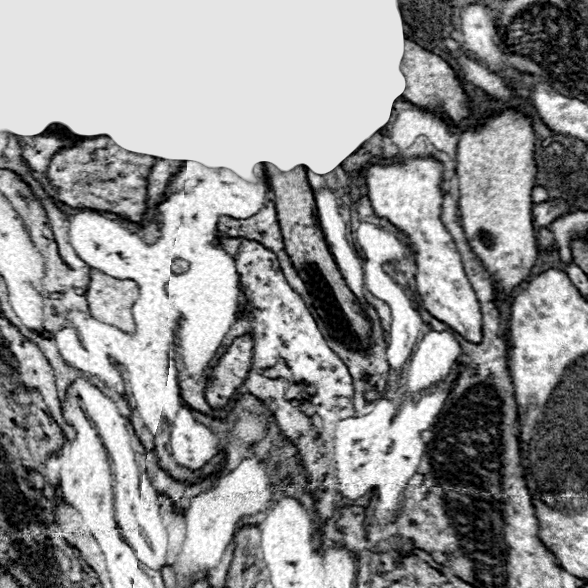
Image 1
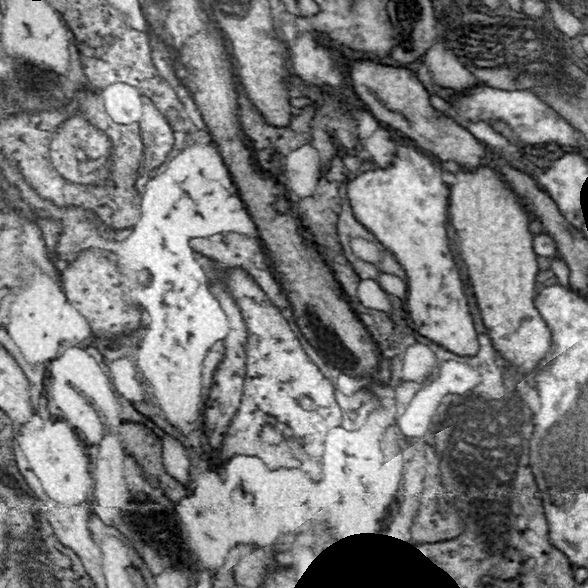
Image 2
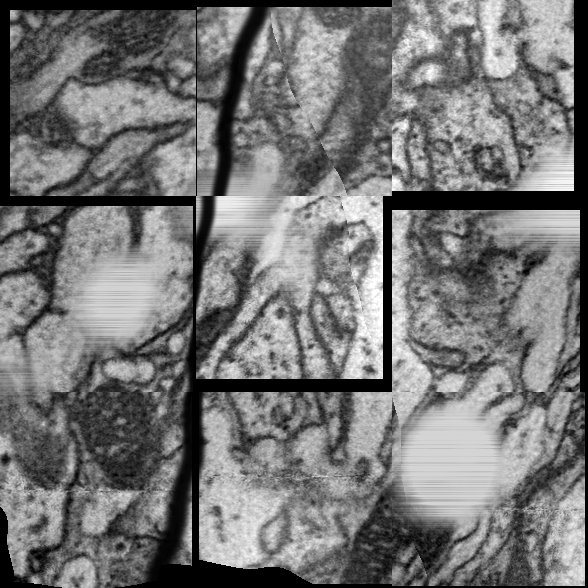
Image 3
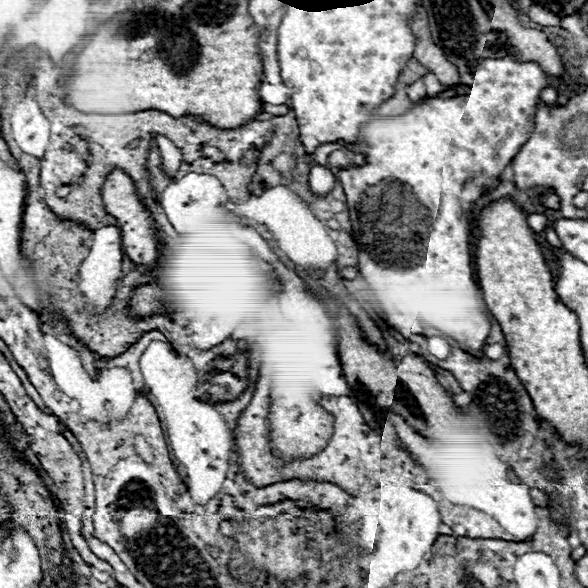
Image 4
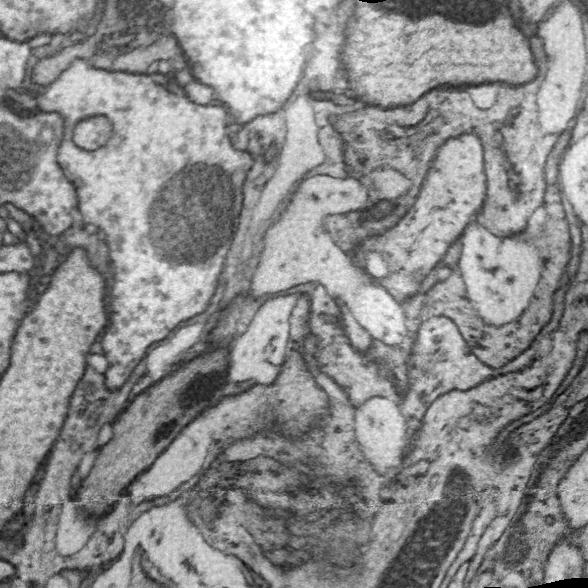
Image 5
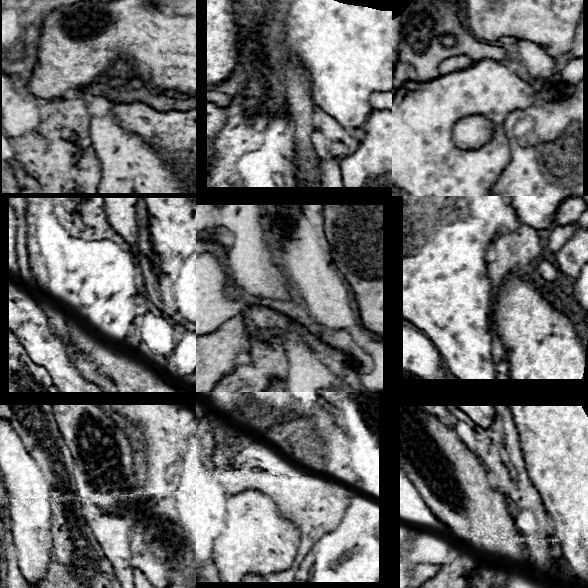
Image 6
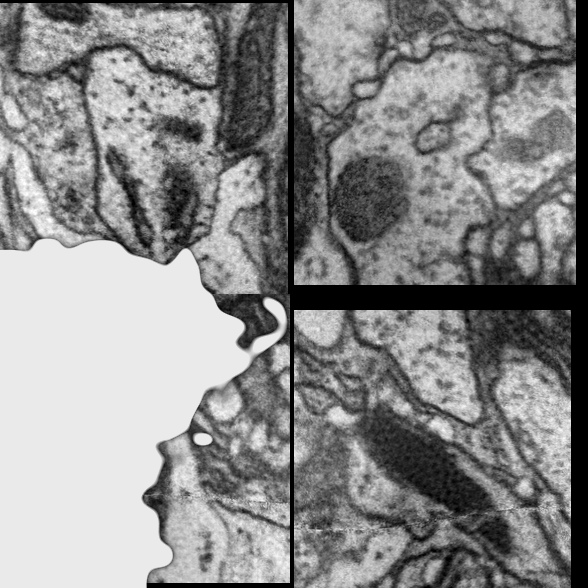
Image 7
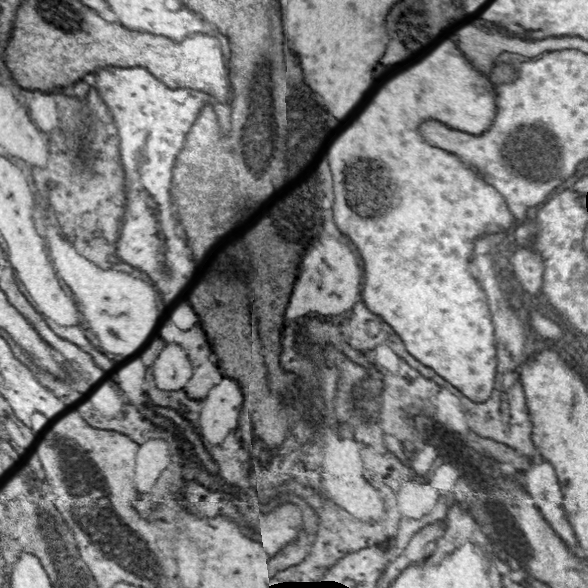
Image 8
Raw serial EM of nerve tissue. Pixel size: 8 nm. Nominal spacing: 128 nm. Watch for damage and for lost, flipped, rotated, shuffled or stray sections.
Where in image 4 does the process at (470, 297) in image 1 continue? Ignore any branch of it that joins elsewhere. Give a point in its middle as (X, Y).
(428, 176)

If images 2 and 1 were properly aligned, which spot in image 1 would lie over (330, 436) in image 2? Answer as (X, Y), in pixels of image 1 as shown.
(340, 421)

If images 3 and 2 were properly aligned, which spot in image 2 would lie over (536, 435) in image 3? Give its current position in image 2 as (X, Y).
(35, 431)

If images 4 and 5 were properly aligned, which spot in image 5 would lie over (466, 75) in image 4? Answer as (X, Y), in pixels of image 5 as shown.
(115, 60)

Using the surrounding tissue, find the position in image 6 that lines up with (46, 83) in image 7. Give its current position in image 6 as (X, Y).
(47, 101)

